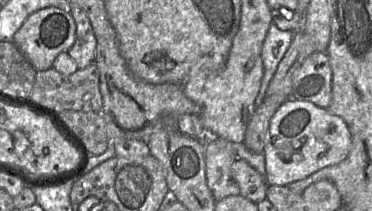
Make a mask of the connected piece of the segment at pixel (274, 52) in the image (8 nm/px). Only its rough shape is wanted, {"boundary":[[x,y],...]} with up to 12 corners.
{"boundary":[[270,25],[261,50],[264,75],[255,109],[291,46],[294,32]]}

